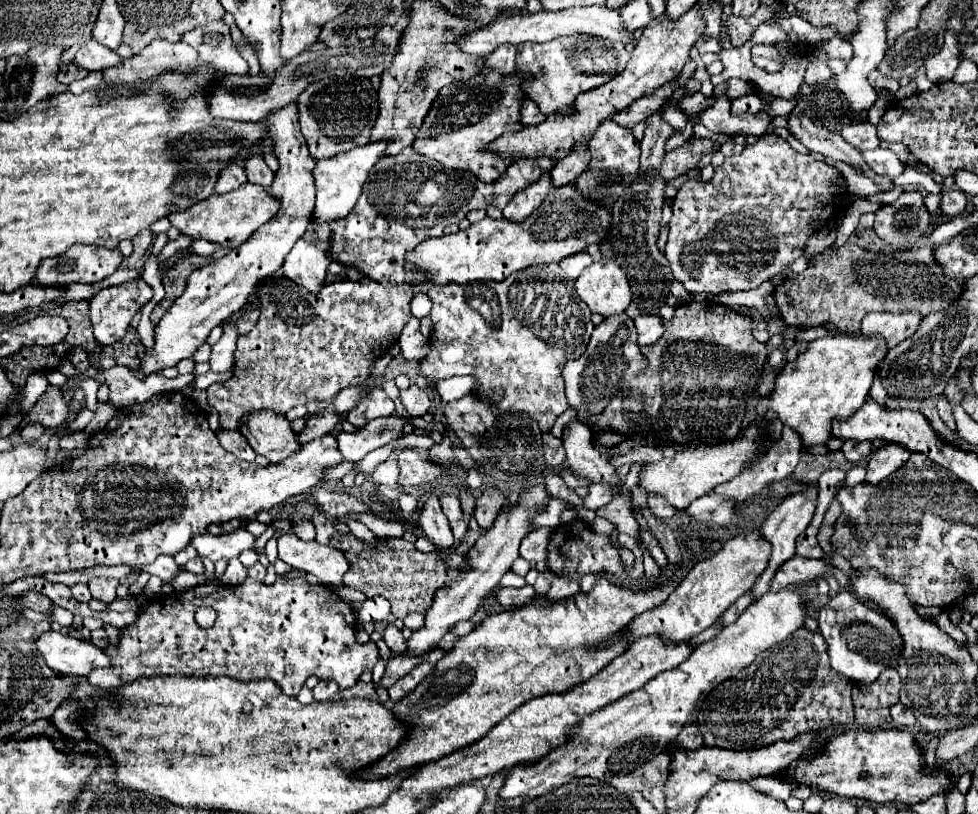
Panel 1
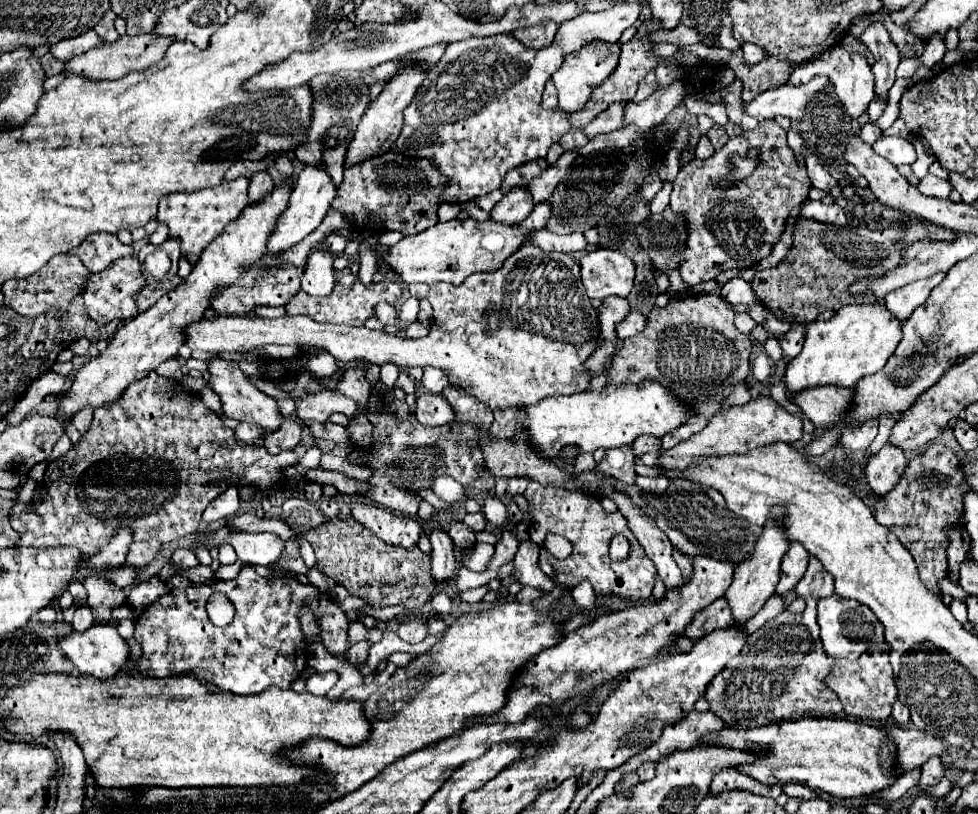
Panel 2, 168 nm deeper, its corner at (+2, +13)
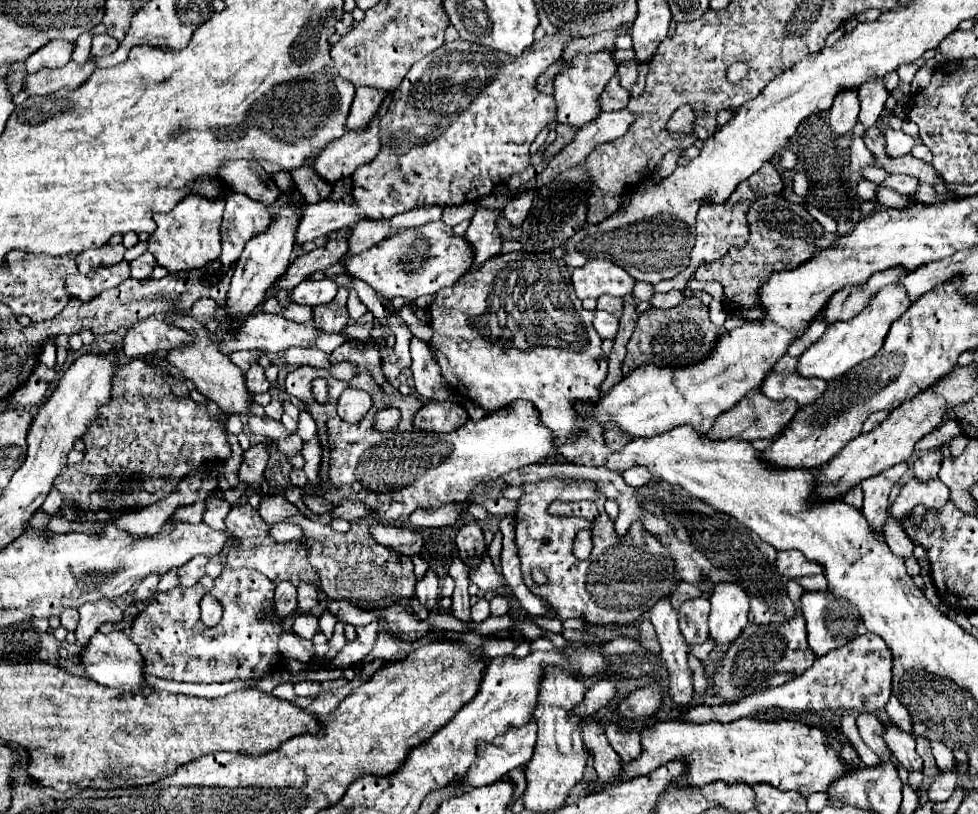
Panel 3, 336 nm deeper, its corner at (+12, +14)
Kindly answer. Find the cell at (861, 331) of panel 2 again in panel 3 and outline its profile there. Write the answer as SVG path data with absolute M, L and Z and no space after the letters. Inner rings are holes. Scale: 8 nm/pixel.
M894 282L894 284L888 284L888 286L880 288L870 298L870 302L864 306L864 310L860 314L856 314L848 322L838 322L838 324L832 324L832 326L826 328L822 338L816 340L800 356L798 374L816 376L816 378L822 378L822 380L834 380L834 378L842 376L844 372L848 372L850 368L854 368L856 364L876 356L878 350L884 344L884 338L890 330L890 324L894 320L898 320L910 308L910 304L912 304L912 300L908 298L906 288L900 282Z

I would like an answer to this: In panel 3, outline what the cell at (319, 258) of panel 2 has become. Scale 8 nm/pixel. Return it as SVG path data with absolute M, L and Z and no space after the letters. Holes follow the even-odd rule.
M330 278L322 280L304 280L294 288L292 300L296 304L306 304L306 306L318 306L318 304L328 304L334 300L338 292L338 286Z

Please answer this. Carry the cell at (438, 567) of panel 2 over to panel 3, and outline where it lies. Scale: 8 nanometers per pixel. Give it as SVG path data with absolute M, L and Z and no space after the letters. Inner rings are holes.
M428 570L428 574L422 580L418 580L418 584L416 584L416 596L428 612L436 612L438 610L438 594L440 594L438 576L434 574L434 570Z

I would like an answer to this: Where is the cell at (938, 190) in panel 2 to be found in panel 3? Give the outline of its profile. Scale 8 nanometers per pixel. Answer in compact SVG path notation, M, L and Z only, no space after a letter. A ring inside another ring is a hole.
M888 174L880 186L884 188L892 188L896 190L898 194L904 194L904 196L910 196L916 192L916 186L918 186L918 180L912 178L912 176L906 176L906 174Z

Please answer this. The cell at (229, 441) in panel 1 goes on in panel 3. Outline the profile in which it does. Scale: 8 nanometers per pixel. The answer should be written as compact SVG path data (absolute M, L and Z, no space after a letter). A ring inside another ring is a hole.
M250 416L248 426L252 434L260 434L260 436L274 438L274 440L284 440L290 436L290 432L284 428L282 422L276 422L268 416Z

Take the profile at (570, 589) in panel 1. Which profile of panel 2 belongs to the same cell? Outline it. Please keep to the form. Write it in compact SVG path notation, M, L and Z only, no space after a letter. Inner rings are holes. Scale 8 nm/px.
M524 587L516 595L516 601L520 601L520 603L532 603L534 599L540 599L540 597L544 597L544 593L540 589L536 589L536 587Z

